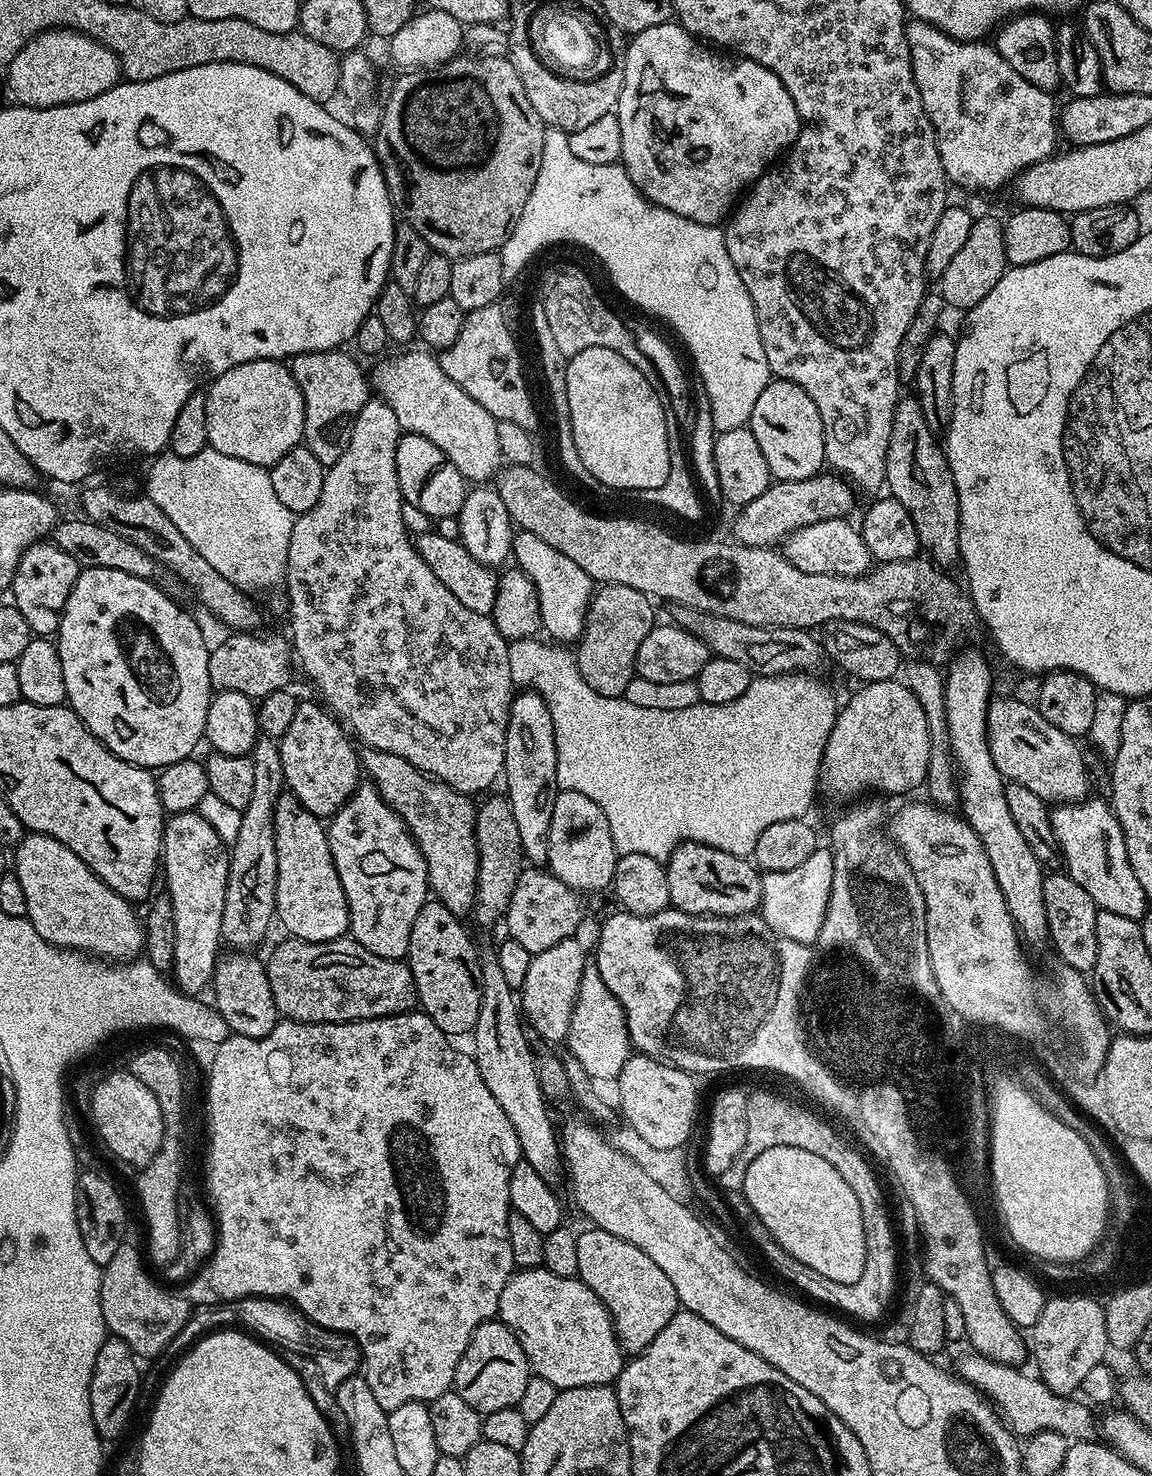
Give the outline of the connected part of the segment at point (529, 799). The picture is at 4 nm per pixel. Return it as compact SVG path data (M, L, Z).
M524 690L512 697L512 705L508 711L502 784L508 787L506 799L512 807L514 822L518 822L519 841L522 842L525 859L536 866L547 863L550 818L554 814L558 791L556 739L550 710L543 696L535 690Z

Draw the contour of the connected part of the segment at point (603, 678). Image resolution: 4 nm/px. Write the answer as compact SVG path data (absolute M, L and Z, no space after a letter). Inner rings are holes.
M605 584L595 593L588 606L584 635L574 648L576 665L590 690L600 696L623 697L626 686L636 675L638 646L646 642L646 634L658 623L652 604L645 592L621 584Z

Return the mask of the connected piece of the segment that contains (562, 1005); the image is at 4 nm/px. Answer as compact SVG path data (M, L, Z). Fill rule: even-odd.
M569 938L550 946L550 950L535 953L530 962L530 970L526 972L526 982L518 989L530 1028L532 1023L531 1031L536 1031L544 1040L563 1041L570 1030L586 963L584 948L578 941Z

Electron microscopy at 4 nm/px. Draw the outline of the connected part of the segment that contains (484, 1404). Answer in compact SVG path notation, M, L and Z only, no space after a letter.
M499 1319L484 1321L474 1330L462 1358L458 1362L454 1390L475 1412L486 1413L506 1410L519 1405L526 1382L530 1378L528 1359L518 1338Z

